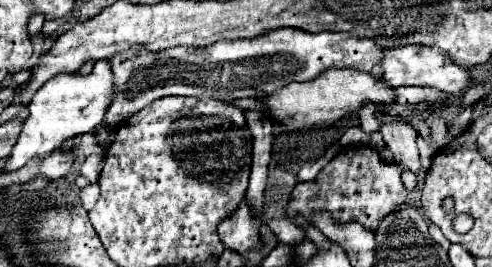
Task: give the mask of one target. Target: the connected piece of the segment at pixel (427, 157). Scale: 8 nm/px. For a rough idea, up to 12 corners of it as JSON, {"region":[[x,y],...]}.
{"region":[[418,134],[418,148],[422,156],[422,166],[430,168],[434,150]]}

